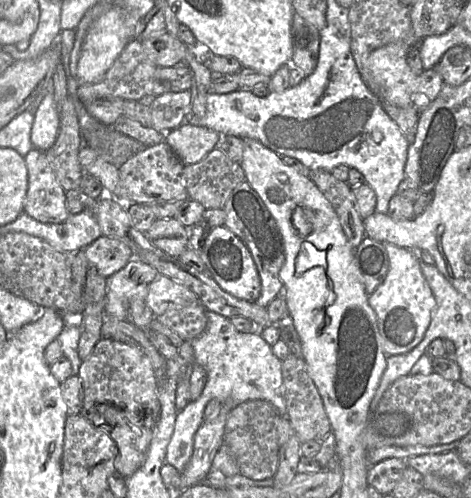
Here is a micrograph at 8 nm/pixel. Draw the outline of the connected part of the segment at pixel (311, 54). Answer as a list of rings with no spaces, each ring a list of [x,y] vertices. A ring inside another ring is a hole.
[[[294,13],[291,40],[293,47],[291,65],[299,68],[307,77],[314,72],[318,63],[320,32],[311,23]]]

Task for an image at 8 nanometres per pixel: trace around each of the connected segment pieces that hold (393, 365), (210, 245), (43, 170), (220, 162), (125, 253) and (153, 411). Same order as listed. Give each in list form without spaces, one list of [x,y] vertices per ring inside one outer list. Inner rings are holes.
[[[428,337],[423,338],[420,343],[411,351],[405,354],[387,356],[386,369],[380,379],[379,386],[370,403],[370,411],[376,409],[382,395],[396,379],[410,374],[413,365],[424,353],[426,353],[428,345],[433,340],[433,338],[429,340]]]
[[[198,224],[189,229],[189,247],[195,250],[210,276],[229,294],[255,302],[261,292],[261,280],[253,257],[244,242],[225,226],[207,228]]]
[[[33,148],[25,162],[28,191],[23,213],[42,223],[64,223],[70,216],[66,192],[59,184],[46,152]]]
[[[219,147],[199,162],[185,165],[183,175],[189,199],[199,202],[205,209],[223,209],[233,190],[246,179],[241,164],[232,161]]]
[[[101,236],[83,249],[89,266],[108,278],[125,267],[133,258],[129,246],[114,238]]]
[[[101,338],[91,355],[82,361],[78,374],[82,383],[81,416],[95,429],[104,431],[117,446],[115,469],[124,477],[133,475],[144,463],[154,429],[161,414],[158,385],[150,359],[139,348],[109,338]],[[105,404],[114,409],[105,409]]]

